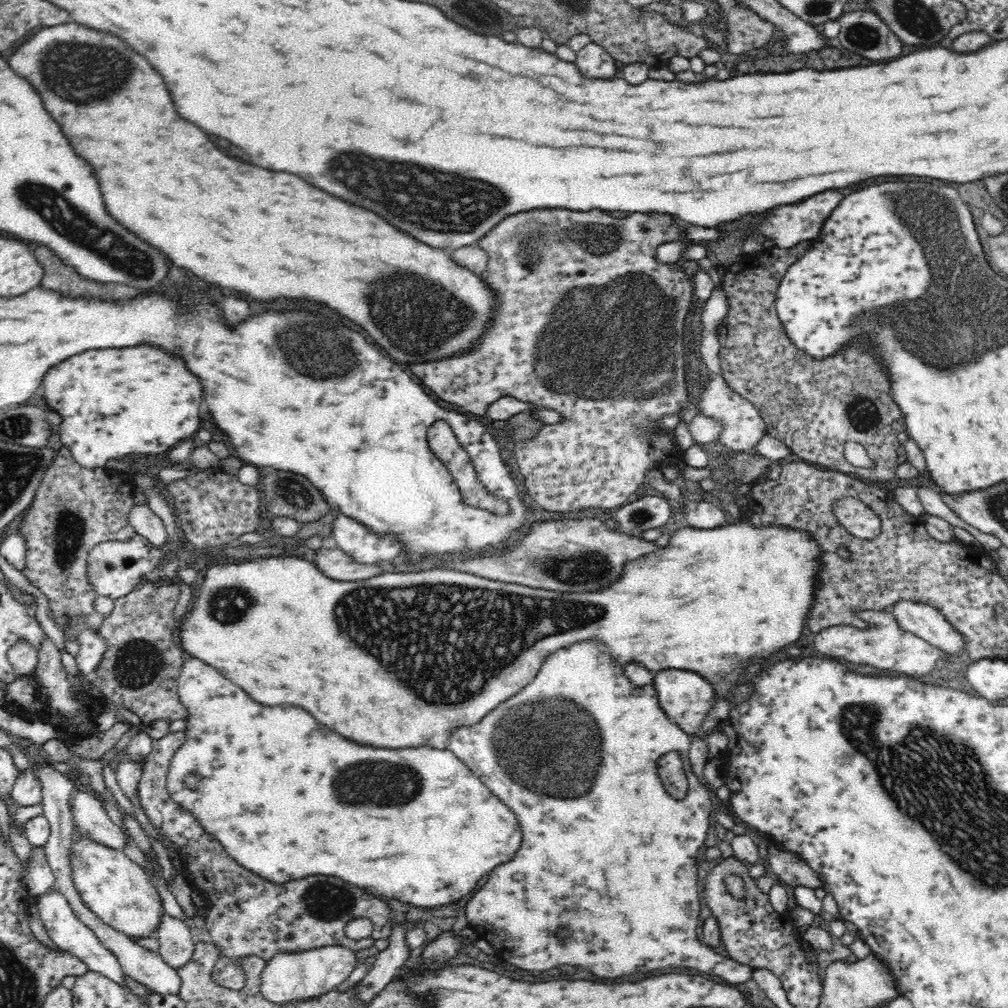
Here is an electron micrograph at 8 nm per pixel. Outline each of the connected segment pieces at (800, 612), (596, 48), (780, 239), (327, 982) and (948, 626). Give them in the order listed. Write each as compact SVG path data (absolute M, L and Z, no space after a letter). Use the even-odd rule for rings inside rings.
M743 512L743 514L744 514L744 517L746 517L746 520L741 520L741 517L740 517L740 521L739 521L739 523L733 523L733 524L730 524L730 523L728 523L728 524L727 524L727 525L726 525L726 526L721 526L721 527L718 527L718 528L715 528L715 529L695 529L695 528L694 528L694 527L690 527L690 526L687 526L687 527L680 527L680 528L676 528L676 531L674 531L674 532L673 532L673 533L672 533L672 534L671 534L671 535L670 535L670 538L669 538L669 540L668 540L668 545L666 545L666 546L665 546L665 547L657 547L657 548L656 548L656 550L652 550L652 552L648 552L648 554L644 554L644 556L638 556L638 558L636 558L636 559L634 559L634 560L630 560L630 562L628 562L628 563L626 563L626 564L624 564L624 566L622 566L622 574L624 574L624 576L620 576L620 580L616 580L616 584L614 584L614 582L612 582L612 584L610 584L610 586L606 586L606 588L602 588L602 590L598 590L598 592L548 592L548 590L540 590L540 588L526 588L526 586L520 586L520 584L506 584L506 582L494 582L494 580L488 580L488 578L480 578L480 576L474 576L474 574L468 574L468 572L456 572L456 570L440 570L440 568L432 568L432 570L420 570L420 572L398 572L398 574L396 574L396 572L386 572L386 574L380 574L380 576L374 576L374 578L369 578L369 579L364 579L364 580L358 580L358 581L354 581L354 582L348 582L348 581L344 581L344 580L334 580L334 579L332 579L332 578L328 578L328 576L326 576L326 575L325 575L325 574L324 574L324 573L323 573L323 572L322 572L322 571L321 571L321 570L320 570L320 568L318 568L318 567L317 567L317 566L316 566L316 565L315 565L315 563L314 563L314 562L311 562L311 561L308 561L308 560L306 560L306 559L302 559L302 558L298 558L298 557L293 557L293 556L292 556L292 554L286 554L286 556L284 556L284 555L283 555L283 556L278 556L278 557L272 557L272 556L268 556L268 558L260 558L260 560L256 560L256 557L252 557L252 558L248 558L248 559L245 559L245 560L244 560L244 562L240 562L240 563L239 563L239 564L234 564L234 563L233 563L233 564L230 564L230 563L228 563L228 564L223 564L223 563L220 563L220 564L219 564L219 565L216 565L216 566L214 566L214 567L211 567L211 568L210 568L210 569L208 569L208 570L207 570L207 572L206 572L206 574L205 574L205 576L202 576L202 577L201 577L201 579L200 579L200 580L199 580L199 581L198 581L198 582L197 582L197 583L196 583L196 584L195 584L195 586L194 586L194 587L192 587L192 588L193 588L193 592L192 592L192 599L191 599L191 601L190 601L190 604L189 604L189 606L188 606L188 610L187 610L187 611L186 611L186 614L184 614L184 616L183 616L183 617L182 617L182 618L180 618L180 620L179 620L179 621L178 621L178 627L177 627L177 628L178 628L178 630L179 630L179 634L180 634L180 636L179 636L179 637L180 637L180 642L181 642L181 646L180 646L180 647L182 647L182 649L184 649L184 652L186 652L186 654L188 654L188 657L189 657L189 658L190 658L190 657L194 657L194 658L197 658L197 659L200 659L200 660L201 660L201 661L202 661L202 662L204 662L204 663L206 663L206 664L208 664L208 665L210 665L210 666L212 666L212 667L214 667L214 668L216 668L216 670L218 670L218 671L220 671L220 673L222 673L222 676L224 676L224 678L226 678L226 679L228 679L228 680L231 680L231 681L232 681L232 682L233 682L233 683L234 683L234 684L237 684L237 685L238 685L238 686L239 686L239 687L240 687L240 688L243 688L243 689L244 689L244 690L245 690L245 691L246 691L246 692L247 692L247 693L248 693L248 694L249 694L249 695L250 695L250 696L251 696L251 697L252 697L252 698L254 698L254 700L256 700L256 702L260 702L260 704L264 704L264 706L270 706L270 704L294 704L294 706L302 706L302 708L308 708L308 712L310 712L310 714L312 714L312 716L316 716L316 720L318 720L318 722L322 722L322 724L326 724L326 726L330 726L330 728L332 728L332 730L338 730L338 734L340 734L340 736L346 736L346 738L350 738L350 740L354 740L354 742L358 742L358 744L368 744L368 746L376 746L376 748L400 748L400 746L422 746L422 744L424 744L424 745L430 745L430 746L432 746L432 747L434 747L434 748L436 748L436 749L447 749L447 747L448 747L448 742L449 742L449 737L450 737L450 736L451 736L451 733L452 733L452 730L454 730L454 728L458 728L458 726L472 726L472 724L476 724L476 722L480 722L480 720L482 720L482 718L484 718L484 716L486 716L486 714L488 714L488 712L492 712L492 710L494 710L494 708L496 708L496 706L498 706L498 704L502 704L502 702L506 702L506 700L508 700L508 698L512 698L512 696L514 696L514 694L518 694L518 692L520 692L520 690L522 690L522 688L524 688L524 686L526 686L526 684L530 684L530 682L532 682L532 680L534 680L534 676L536 676L536 674L538 674L538 670L540 670L540 668L542 668L542 664L544 664L544 662L546 662L546 658L548 658L548 656L550 656L550 654L554 654L554 652L556 652L556 650L560 650L560 648L568 648L568 646L572 646L572 644L576 644L576 642L584 642L584 640L598 640L598 642L602 642L602 644L604 644L604 646L606 646L606 648L608 648L608 652L610 652L610 659L612 659L612 661L614 661L614 663L618 663L618 665L620 665L620 667L622 667L622 668L623 668L623 666L624 666L624 665L627 665L627 664L630 664L630 663L638 663L638 664L640 664L640 665L642 665L642 666L644 666L644 667L646 667L646 668L648 668L648 670L651 670L651 671L653 671L653 672L656 672L656 671L662 671L662 670L665 670L665 669L674 669L674 668L676 668L676 669L683 669L683 670L692 670L692 671L693 671L693 672L698 672L698 673L699 673L699 675L700 675L700 676L703 676L703 677L704 677L704 678L705 678L705 679L706 679L706 680L708 680L708 682L709 682L709 683L710 683L710 684L712 684L712 686L713 686L713 687L714 687L714 690L716 690L716 694L717 694L717 695L716 695L716 696L718 696L718 697L719 697L719 696L728 696L728 694L730 694L730 698L729 698L729 700L730 700L730 702L731 702L731 704L732 704L732 705L733 705L733 706L734 706L734 707L736 707L736 704L740 704L740 700L746 700L746 698L748 698L748 696L750 696L750 694L752 694L752 692L754 692L754 688L752 688L752 684L750 684L750 682L744 682L744 676L746 676L746 674L748 674L748 668L752 668L752 662L756 662L756 660L758 660L758 658L762 658L762 660L764 660L764 664L762 664L762 668L768 668L768 666L770 666L770 664L772 664L772 662L776 662L776 652L778 652L778 650L780 650L780 648L784 648L784 646L790 646L790 644L794 644L794 642L796 642L796 640L798 640L798 638L800 638L800 634L802 634L802 628L804 628L804 624L806 624L806 616L808 616L808 610L810 610L810 608L812 608L812 602L814 602L814 584L816 584L816 580L818 580L818 577L816 577L816 574L818 574L818 561L816 561L816 558L820 558L820 547L816 547L816 541L814 541L814 539L812 539L812 537L810 537L810 535L808 535L808 533L804 533L804 531L796 531L796 530L794 530L794 529L790 529L790 528L786 528L786 527L752 527L752 525L751 525L751 524L750 524L750 520L749 520L749 518L747 518L747 516L745 516L745 513L744 513L744 512ZM416 600L436 600L436 610L440 610L440 614L442 614L442 610L444 610L444 630L442 630L442 620L440 620L440 626L438 626L438 624L436 624L436 622L438 622L438 618L432 618L432 620L430 620L430 624L428 624L428 622L426 622L426 612L422 612L422 610L418 610L418 608L416 608ZM266 666L272 666L272 668L276 668L276 666L278 666L278 670L280 670L280 668L282 668L282 674L252 674L252 672L262 672L262 670L258 670L258 668L266 668Z
M588 43L576 53L576 66L586 78L614 78L616 64L613 56L603 46Z
M818 192L816 196L810 196L808 200L800 200L796 204L784 204L778 208L772 208L760 222L758 222L758 232L766 238L772 238L774 247L781 250L794 248L800 243L816 239L816 236L823 228L824 220L830 216L830 212L836 208L836 204L842 200L844 194L840 192Z
M342 944L300 951L279 952L265 963L261 971L261 992L264 998L276 1005L309 1001L334 991L350 976L358 964L358 950Z
M901 600L893 604L890 611L896 617L900 628L923 638L940 649L944 655L948 654L951 660L965 657L965 638L937 608Z

